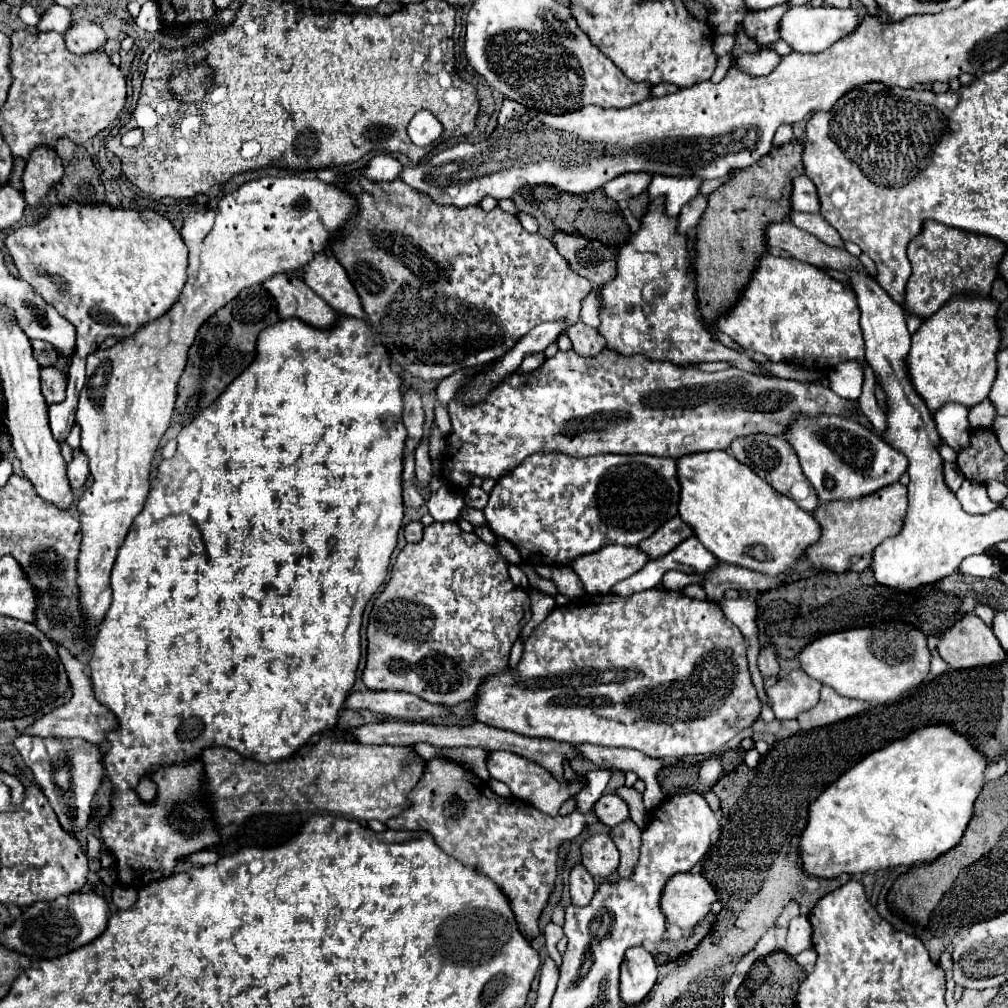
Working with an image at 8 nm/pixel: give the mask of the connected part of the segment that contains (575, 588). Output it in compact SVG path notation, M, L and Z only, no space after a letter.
M540 565L534 569L544 579L550 579L556 585L560 595L566 595L570 599L584 595L584 585L582 585L580 577L572 571L572 567L544 567L544 565Z

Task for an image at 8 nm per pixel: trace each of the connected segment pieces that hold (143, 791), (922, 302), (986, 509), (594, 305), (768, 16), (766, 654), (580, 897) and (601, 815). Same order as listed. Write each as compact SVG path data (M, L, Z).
M142 779L140 781L140 785L136 787L136 793L138 793L138 797L142 799L142 801L152 801L154 797L156 797L156 785L150 781L150 779Z
M924 221L922 231L908 243L908 259L912 263L912 277L906 285L906 303L904 309L908 313L920 315L922 319L930 317L932 313L936 313L936 309L940 309L944 303L948 303L948 299L956 293L978 293L978 295L988 295L992 289L994 279L998 277L998 265L1002 261L1006 253L1006 245L1000 239L988 237L988 235L976 235L976 233L968 233L956 227L948 227L942 225L938 221Z
M964 479L962 487L958 489L956 495L958 495L958 501L960 501L962 509L966 513L972 513L972 515L984 515L984 513L990 513L996 507L1000 507L1000 503L994 503L988 497L986 485L978 483L978 481L972 481L972 479Z
M592 291L592 293L584 299L580 319L582 319L586 325L590 325L590 327L598 327L598 325L600 325L598 311L600 311L600 297L598 297L598 291Z
M782 3L778 7L770 7L764 11L750 11L744 19L744 33L758 45L770 45L778 41L780 39L778 23L788 7L790 3Z
M764 645L760 649L758 667L760 667L762 677L770 677L770 675L776 675L780 671L780 667L778 667L778 655L776 655L776 649L772 645Z
M582 863L572 867L568 883L570 883L572 905L588 905L588 901L592 899L592 895L596 891L596 883Z
M604 793L592 807L592 811L596 813L598 821L606 827L612 827L620 821L624 821L624 817L630 817L628 815L628 805L624 799L620 799L618 795L614 793Z

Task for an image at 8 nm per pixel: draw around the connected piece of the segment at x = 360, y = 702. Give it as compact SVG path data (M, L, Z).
M364 691L350 693L346 699L348 709L370 709L372 713L394 717L394 719L434 719L448 717L450 711L444 705L428 703L414 693L402 691Z

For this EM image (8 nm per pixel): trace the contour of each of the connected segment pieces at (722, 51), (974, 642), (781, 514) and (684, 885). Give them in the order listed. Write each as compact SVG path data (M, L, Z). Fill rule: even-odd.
M721 35L714 38L713 50L717 56L723 56L732 52L735 39L731 35Z
M974 613L954 623L938 641L938 655L952 669L972 669L1002 663L1006 651L996 635Z
M730 451L694 453L694 455L678 459L678 479L682 487L680 505L678 505L682 521L692 525L694 535L722 563L730 563L730 565L744 567L762 575L776 577L794 569L796 561L804 557L804 551L810 545L814 545L822 535L822 527L814 519L812 513L800 509L792 499L774 491L748 465L740 463Z
M678 873L664 887L660 905L668 923L676 923L682 929L692 929L710 913L714 901L716 891L702 875Z

